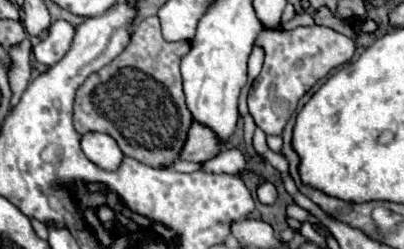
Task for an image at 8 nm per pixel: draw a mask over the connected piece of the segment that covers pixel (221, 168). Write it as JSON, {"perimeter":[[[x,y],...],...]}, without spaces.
{"perimeter":[[[225,148],[215,159],[203,163],[203,171],[211,173],[237,173],[245,167],[245,155],[235,148]]]}

